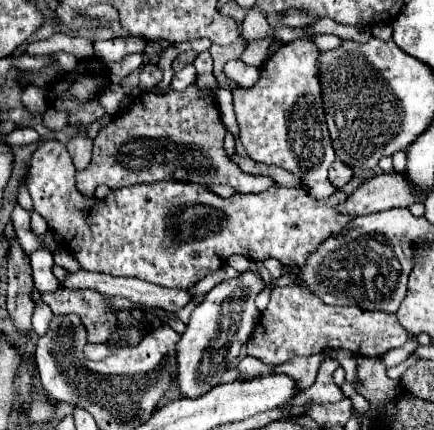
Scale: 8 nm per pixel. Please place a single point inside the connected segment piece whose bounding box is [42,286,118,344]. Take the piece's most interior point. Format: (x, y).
(99, 318)

